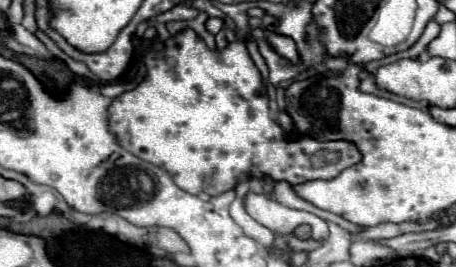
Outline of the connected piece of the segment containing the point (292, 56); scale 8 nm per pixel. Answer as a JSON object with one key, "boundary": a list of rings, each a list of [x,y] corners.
{"boundary":[[[267,31],[267,39],[269,39],[269,43],[273,45],[273,49],[275,49],[279,55],[287,57],[287,59],[289,59],[289,61],[293,61],[293,63],[297,63],[297,61],[299,61],[297,51],[295,51],[295,43],[293,43],[289,37],[275,35],[273,31]]]}

